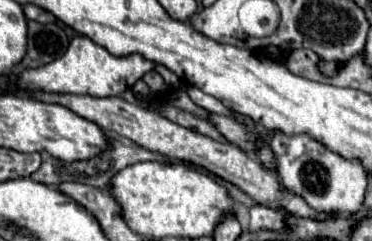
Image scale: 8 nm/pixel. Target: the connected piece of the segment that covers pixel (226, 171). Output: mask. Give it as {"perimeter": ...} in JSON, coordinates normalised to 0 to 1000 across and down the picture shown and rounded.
{"perimeter":[[[73,378],[73,394],[94,402],[105,419],[121,419],[121,427],[175,436],[180,452],[202,461],[207,477],[261,510],[282,544],[347,568],[368,602],[379,602],[379,610],[390,610],[401,627],[422,627],[422,635],[449,643],[460,660],[546,693],[562,718],[573,718],[573,726],[583,726],[583,734],[637,768],[648,793],[659,793],[691,842],[766,867],[766,876],[777,876],[782,892],[798,892],[798,900],[836,900],[836,909],[884,909],[884,900],[895,900],[895,892],[847,892],[847,876],[836,876],[836,859],[825,859],[825,842],[815,842],[815,826],[793,826],[793,809],[782,809],[755,768],[755,751],[750,751],[750,734],[739,718],[718,710],[685,651],[675,651],[669,635],[648,627],[637,602],[626,602],[626,593],[589,593],[589,585],[562,577],[562,568],[551,568],[551,560],[540,560],[530,544],[497,535],[497,527],[444,494],[438,477],[427,477],[427,469],[417,469],[417,461],[406,461],[395,444],[358,436],[358,427],[325,411],[325,402],[266,411],[266,402],[239,402],[239,394],[142,394],[142,386],[105,386],[105,378],[99,386],[89,386],[89,378],[78,386]]]}

